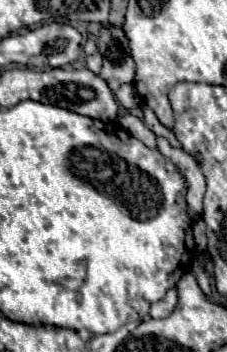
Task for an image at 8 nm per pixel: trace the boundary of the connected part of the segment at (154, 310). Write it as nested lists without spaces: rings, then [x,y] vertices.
[[[171,291],[171,293],[167,293],[167,297],[165,297],[165,299],[161,299],[161,301],[157,301],[157,303],[153,303],[153,305],[151,305],[149,315],[151,315],[153,319],[169,317],[169,313],[175,309],[175,303],[177,303],[177,293],[175,293],[175,291]]]

